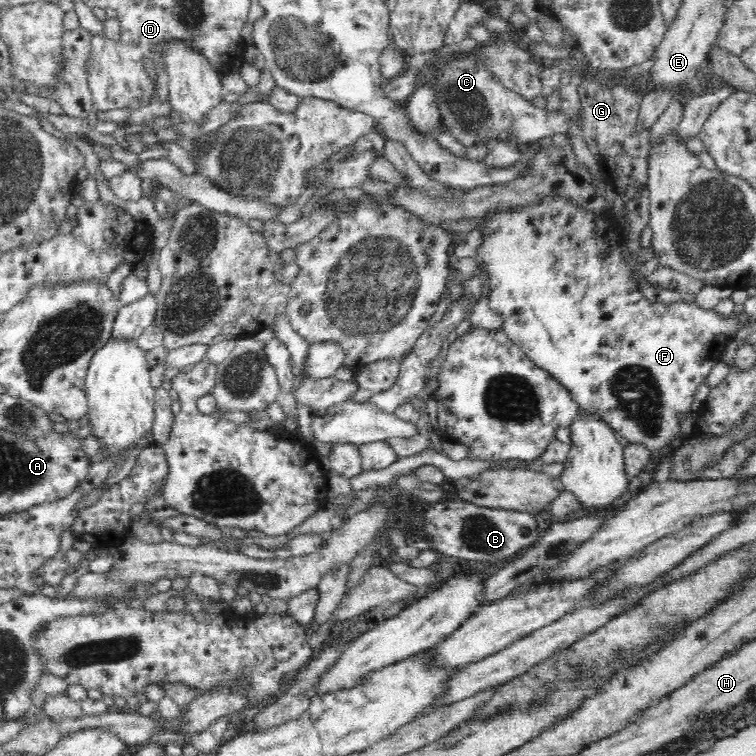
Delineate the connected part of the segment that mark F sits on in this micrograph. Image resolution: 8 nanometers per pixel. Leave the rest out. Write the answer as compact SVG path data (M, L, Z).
M550 196L544 198L536 206L527 208L516 208L508 212L498 212L484 218L482 227L483 243L477 250L477 262L486 265L488 268L488 286L490 292L488 301L490 308L496 314L501 316L503 323L501 329L507 334L507 337L513 342L515 348L524 349L528 358L533 364L542 368L549 376L566 388L572 401L576 403L579 413L584 415L594 415L601 419L602 423L608 424L608 427L618 438L624 438L629 444L638 444L646 449L658 450L668 446L671 440L676 436L682 436L682 420L686 420L691 413L692 400L700 384L704 384L707 376L716 365L716 352L720 348L724 350L728 336L736 336L736 332L754 322L748 320L744 311L737 316L731 313L729 316L722 316L712 310L704 310L695 302L674 302L672 304L660 304L659 302L650 302L639 289L639 283L633 277L633 268L626 263L626 260L620 256L620 248L604 248L600 254L600 231L605 231L604 219L608 218L607 213L592 213L582 210L575 204L568 204L565 198L559 196Z

